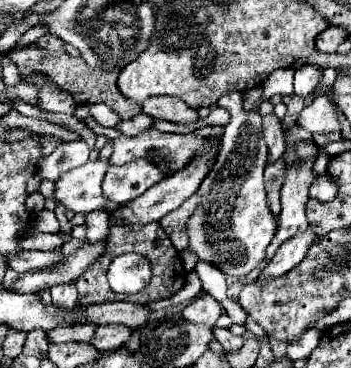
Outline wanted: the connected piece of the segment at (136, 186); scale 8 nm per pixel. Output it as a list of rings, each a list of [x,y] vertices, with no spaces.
[[[147,159],[129,161],[127,165],[111,165],[103,179],[103,195],[115,203],[125,203],[141,193],[145,193],[151,185],[159,183],[167,173],[153,165]]]

